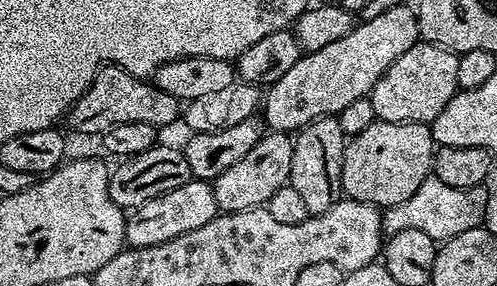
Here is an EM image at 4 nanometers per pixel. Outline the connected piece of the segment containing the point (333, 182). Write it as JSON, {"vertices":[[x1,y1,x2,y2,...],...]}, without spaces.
{"vertices":[[332,115,316,118,303,126,292,139,293,155,288,185,296,189,310,215,327,211,335,201,338,201,342,191,340,176,343,171,347,136,346,133,343,134,339,121,338,117]]}

